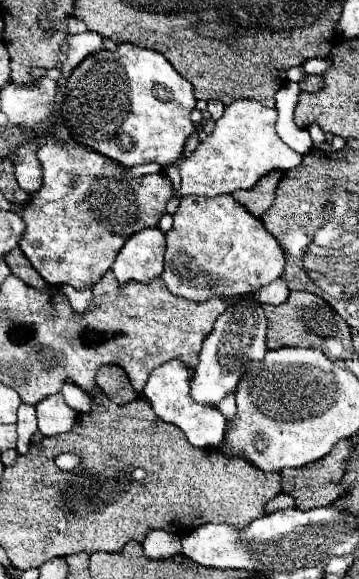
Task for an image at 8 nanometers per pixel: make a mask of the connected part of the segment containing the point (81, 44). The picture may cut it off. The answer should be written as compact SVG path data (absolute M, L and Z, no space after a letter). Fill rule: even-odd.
M82 32L82 34L72 34L68 36L68 58L66 62L62 64L62 76L58 80L58 88L66 84L66 80L70 78L72 70L86 58L86 56L92 56L100 50L104 50L104 38L100 34L94 34L94 32Z

